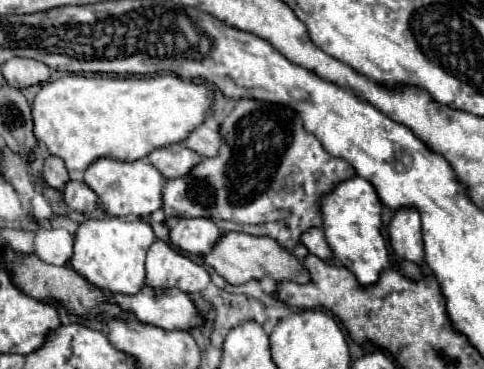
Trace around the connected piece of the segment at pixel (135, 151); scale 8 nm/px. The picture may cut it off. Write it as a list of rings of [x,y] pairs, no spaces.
[[[69,74],[45,84],[33,100],[35,136],[47,146],[47,152],[65,160],[69,170],[85,170],[97,158],[135,162],[157,148],[185,142],[187,136],[207,120],[213,106],[213,90],[205,84],[181,80],[175,74],[151,78],[117,78],[117,76],[77,76]]]

